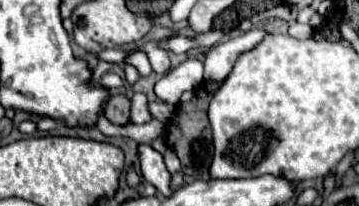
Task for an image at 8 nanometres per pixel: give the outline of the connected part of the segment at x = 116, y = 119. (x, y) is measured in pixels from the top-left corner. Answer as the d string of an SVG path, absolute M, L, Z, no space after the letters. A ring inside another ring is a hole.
M113 95L105 103L105 117L113 125L127 125L129 121L129 99L125 95Z

